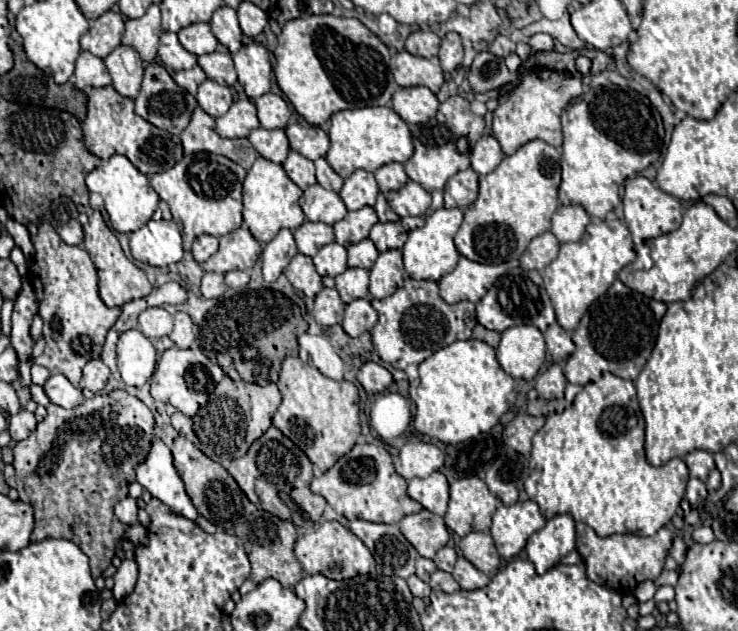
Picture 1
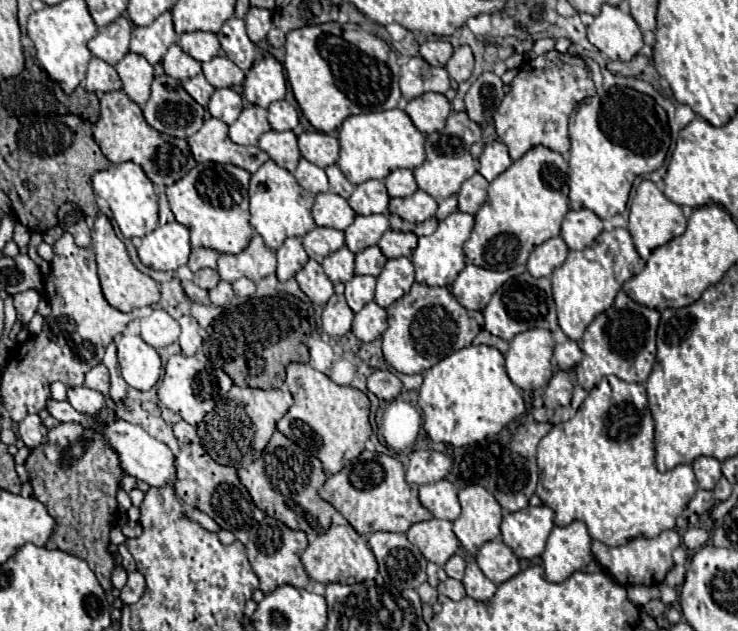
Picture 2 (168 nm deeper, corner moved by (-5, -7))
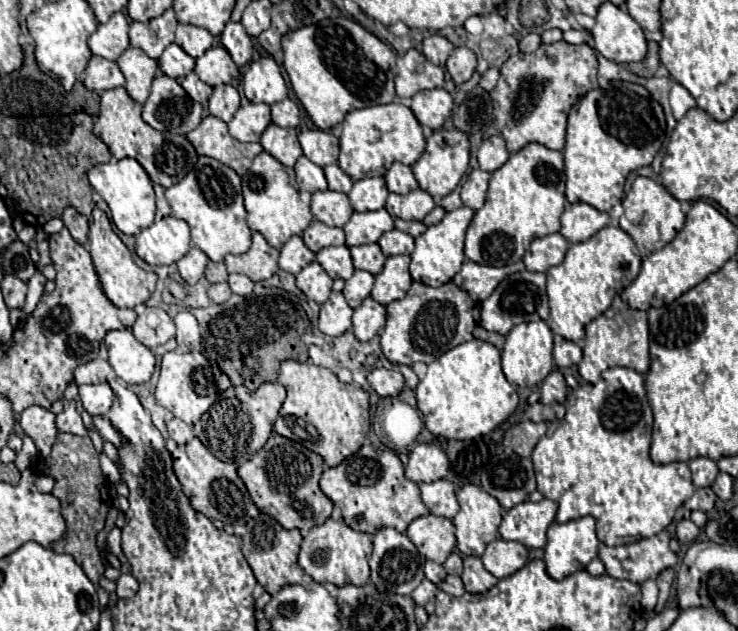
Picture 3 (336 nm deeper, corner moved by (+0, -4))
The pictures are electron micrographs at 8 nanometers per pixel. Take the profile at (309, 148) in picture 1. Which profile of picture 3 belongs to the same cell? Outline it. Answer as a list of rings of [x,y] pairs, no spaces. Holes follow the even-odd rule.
[[[306,129],[298,135],[298,141],[302,145],[304,155],[312,163],[326,167],[338,161],[338,137],[334,137],[332,133],[320,129]]]

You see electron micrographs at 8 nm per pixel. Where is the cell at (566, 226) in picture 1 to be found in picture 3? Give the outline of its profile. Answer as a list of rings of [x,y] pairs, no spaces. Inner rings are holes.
[[[568,203],[560,221],[562,221],[560,233],[564,235],[564,239],[570,243],[580,243],[588,241],[594,233],[604,229],[610,223],[610,217],[606,213],[600,213],[588,203],[574,203],[574,205]]]

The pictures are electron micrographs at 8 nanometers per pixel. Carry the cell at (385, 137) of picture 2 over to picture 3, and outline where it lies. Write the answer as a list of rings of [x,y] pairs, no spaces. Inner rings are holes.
[[[400,103],[374,105],[366,109],[350,111],[342,121],[340,135],[340,159],[338,167],[352,179],[364,179],[368,175],[384,175],[392,163],[400,161],[412,165],[424,153],[424,135],[422,127],[416,121],[414,113]]]

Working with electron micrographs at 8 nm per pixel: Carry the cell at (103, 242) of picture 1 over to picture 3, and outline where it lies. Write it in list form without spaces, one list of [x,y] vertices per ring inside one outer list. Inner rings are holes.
[[[94,207],[92,211],[92,219],[90,219],[90,233],[88,233],[88,251],[92,255],[92,263],[94,269],[98,273],[100,285],[104,295],[116,305],[116,307],[126,307],[126,309],[134,309],[136,305],[142,305],[148,301],[148,297],[154,293],[156,287],[156,275],[148,273],[144,269],[140,269],[134,261],[132,255],[128,251],[128,247],[120,241],[120,237],[112,231],[112,225],[106,217],[104,211],[100,211],[98,207]]]

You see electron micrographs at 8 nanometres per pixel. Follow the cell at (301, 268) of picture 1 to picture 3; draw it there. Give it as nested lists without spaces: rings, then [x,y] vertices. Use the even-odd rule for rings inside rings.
[[[316,261],[308,263],[296,275],[296,285],[298,285],[298,289],[302,289],[302,293],[308,299],[316,301],[318,305],[322,305],[326,301],[326,297],[330,295],[330,291],[332,291],[332,279],[328,277],[328,273]]]

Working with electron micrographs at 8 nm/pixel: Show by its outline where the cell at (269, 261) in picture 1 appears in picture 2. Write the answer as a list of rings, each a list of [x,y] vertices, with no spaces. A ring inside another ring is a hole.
[[[287,238],[283,246],[277,250],[277,278],[287,280],[293,278],[303,264],[307,264],[309,256],[303,250],[299,238]]]

